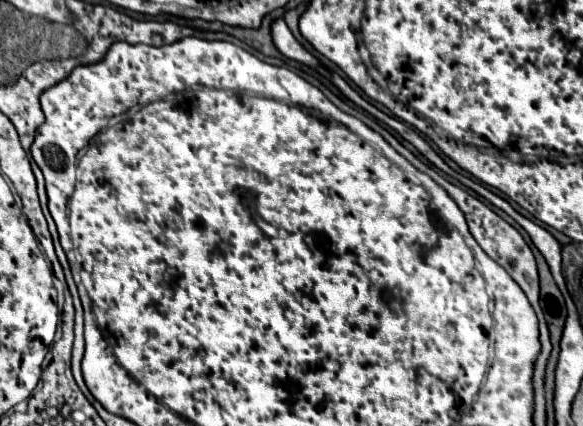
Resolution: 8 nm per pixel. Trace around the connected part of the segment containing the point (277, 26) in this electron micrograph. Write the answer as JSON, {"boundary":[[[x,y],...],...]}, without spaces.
{"boundary":[[[279,18],[279,20],[275,20],[275,22],[271,24],[271,38],[273,38],[273,44],[277,46],[277,50],[279,50],[283,56],[287,56],[287,58],[291,58],[291,60],[297,60],[297,62],[301,62],[301,64],[307,64],[307,66],[311,66],[311,64],[317,62],[315,56],[309,54],[309,52],[295,40],[295,36],[293,36],[291,30],[287,28],[285,20]]]}

